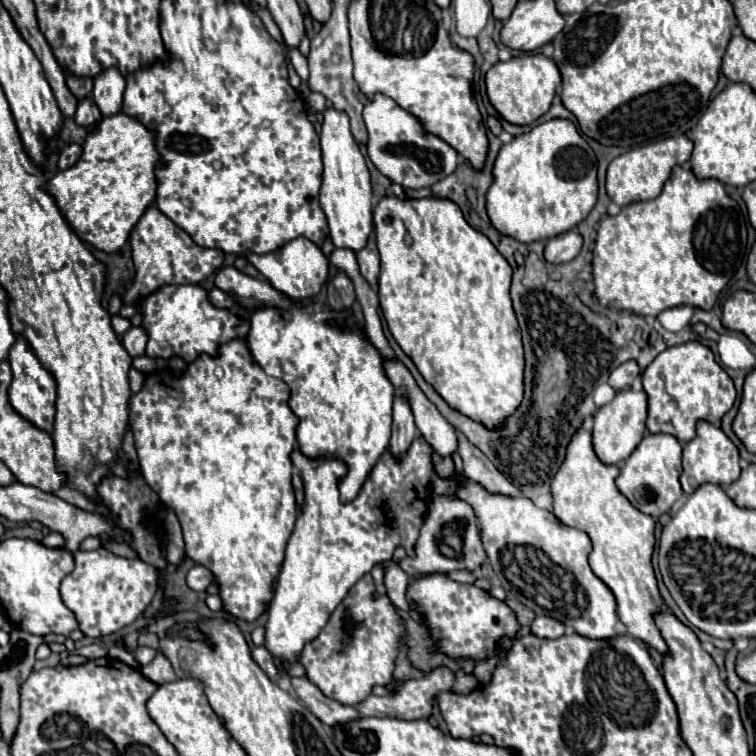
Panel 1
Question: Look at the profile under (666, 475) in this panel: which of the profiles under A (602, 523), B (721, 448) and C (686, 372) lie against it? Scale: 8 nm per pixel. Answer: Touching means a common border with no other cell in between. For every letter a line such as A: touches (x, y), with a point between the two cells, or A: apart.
A: touches (628, 498)
B: touches (680, 483)
C: touches (668, 434)

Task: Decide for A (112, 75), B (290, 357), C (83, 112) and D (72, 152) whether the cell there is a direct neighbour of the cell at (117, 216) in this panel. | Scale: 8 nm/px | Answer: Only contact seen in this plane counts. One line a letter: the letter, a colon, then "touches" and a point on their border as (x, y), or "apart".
A: touches (113, 114)
B: apart
C: touches (96, 123)
D: touches (75, 162)

